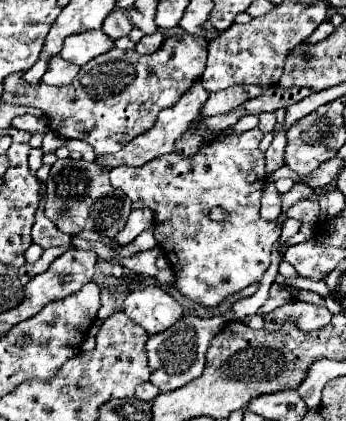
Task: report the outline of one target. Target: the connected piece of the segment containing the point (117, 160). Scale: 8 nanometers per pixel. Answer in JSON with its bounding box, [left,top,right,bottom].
[97,80,209,168]

